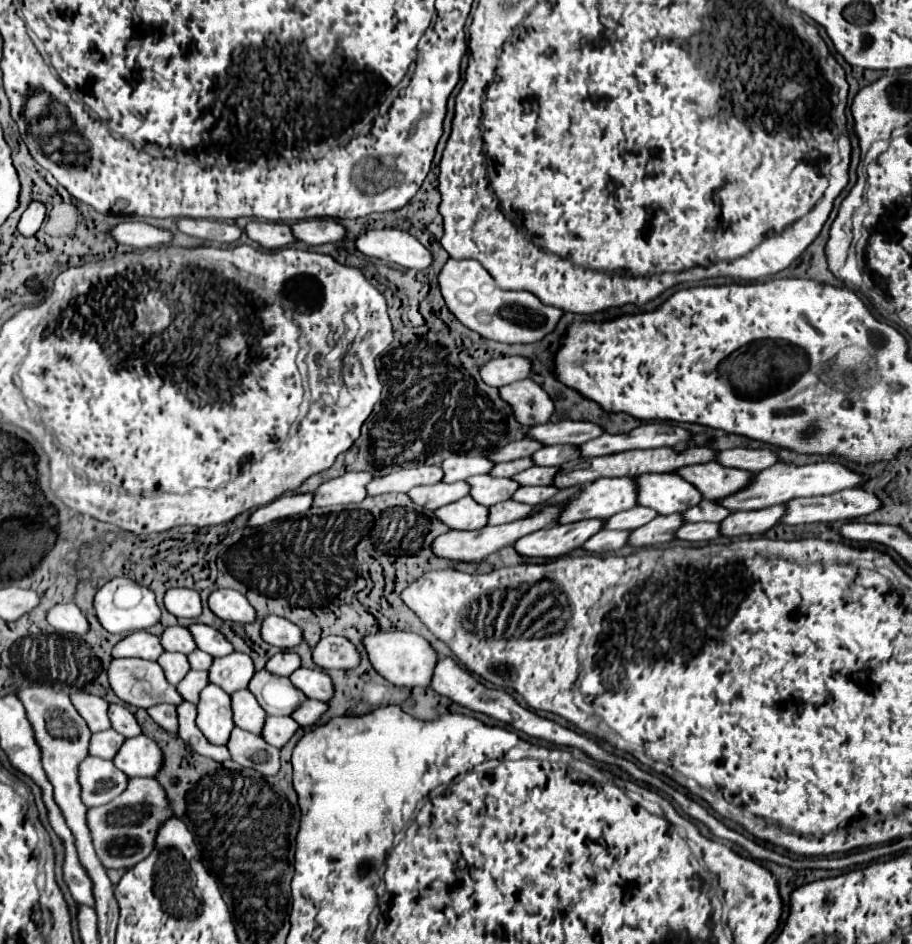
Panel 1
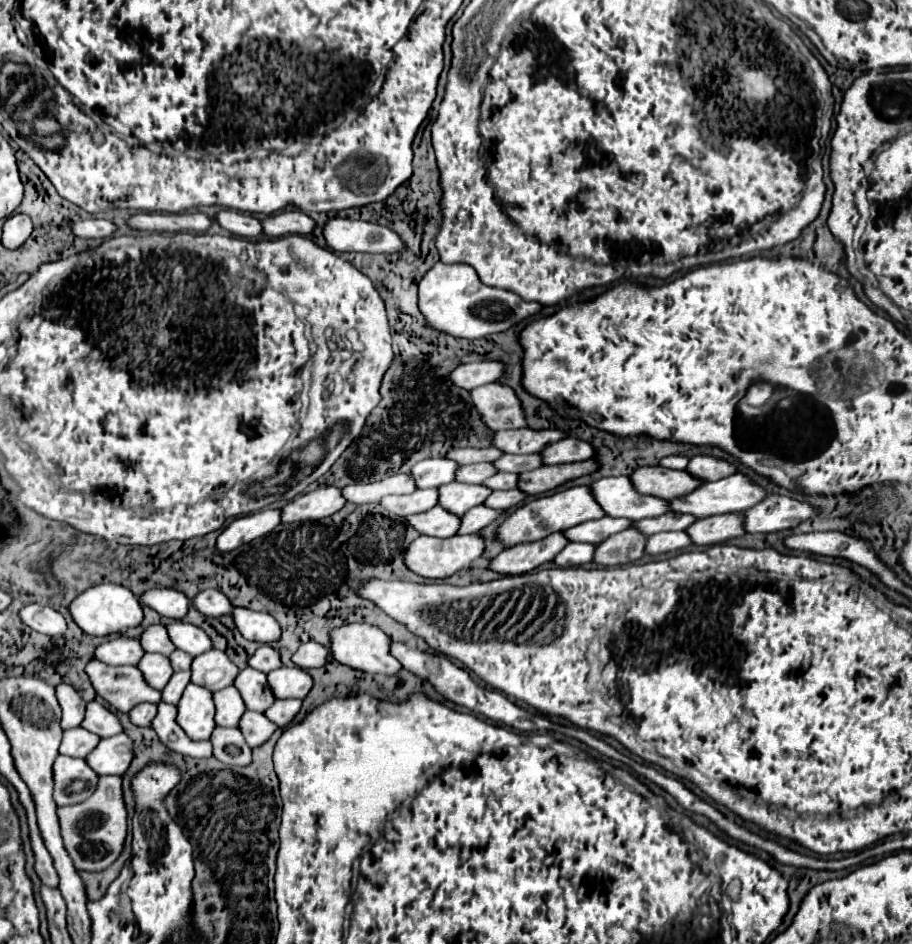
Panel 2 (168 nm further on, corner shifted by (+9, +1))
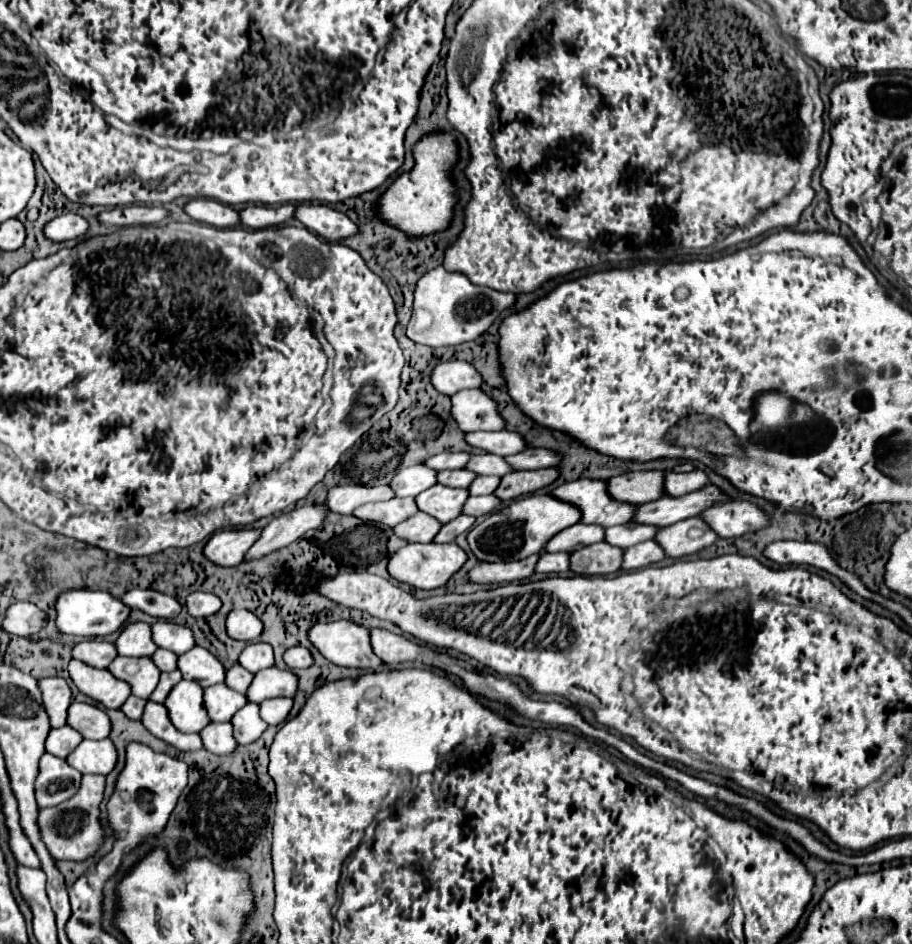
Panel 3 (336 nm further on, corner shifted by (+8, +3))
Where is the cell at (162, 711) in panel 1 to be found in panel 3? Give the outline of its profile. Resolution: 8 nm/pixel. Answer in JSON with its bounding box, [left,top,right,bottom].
[121,696,147,720]

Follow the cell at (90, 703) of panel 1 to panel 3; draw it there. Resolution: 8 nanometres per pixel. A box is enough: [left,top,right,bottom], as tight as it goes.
[39,678,71,728]

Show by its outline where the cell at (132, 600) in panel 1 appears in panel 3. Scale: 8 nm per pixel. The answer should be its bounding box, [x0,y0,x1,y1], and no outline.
[57,590,131,636]

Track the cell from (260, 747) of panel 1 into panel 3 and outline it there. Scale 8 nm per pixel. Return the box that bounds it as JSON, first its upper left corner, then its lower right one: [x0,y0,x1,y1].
[201,722,237,756]

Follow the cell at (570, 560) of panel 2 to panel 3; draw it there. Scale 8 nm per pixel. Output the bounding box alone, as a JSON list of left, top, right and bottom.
[535,552,571,574]

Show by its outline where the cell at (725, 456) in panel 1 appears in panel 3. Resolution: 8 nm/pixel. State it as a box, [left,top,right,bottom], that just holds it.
[665,468,707,496]

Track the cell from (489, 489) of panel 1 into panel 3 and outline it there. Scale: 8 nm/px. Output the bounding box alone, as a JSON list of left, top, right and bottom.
[417,484,469,524]

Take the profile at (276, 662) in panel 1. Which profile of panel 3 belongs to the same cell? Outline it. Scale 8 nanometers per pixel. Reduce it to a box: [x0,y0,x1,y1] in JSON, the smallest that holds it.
[239,642,275,672]

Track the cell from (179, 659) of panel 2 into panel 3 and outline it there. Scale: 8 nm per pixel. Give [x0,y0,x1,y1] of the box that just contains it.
[153,648,177,672]

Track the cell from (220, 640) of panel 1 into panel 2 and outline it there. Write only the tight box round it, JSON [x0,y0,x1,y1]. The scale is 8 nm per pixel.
[166,622,212,656]

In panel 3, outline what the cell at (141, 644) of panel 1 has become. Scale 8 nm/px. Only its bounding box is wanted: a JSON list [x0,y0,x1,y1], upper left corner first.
[73,640,115,668]

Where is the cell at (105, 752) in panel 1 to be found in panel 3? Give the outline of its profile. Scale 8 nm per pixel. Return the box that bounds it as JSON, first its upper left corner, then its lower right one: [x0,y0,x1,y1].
[45,726,83,758]

